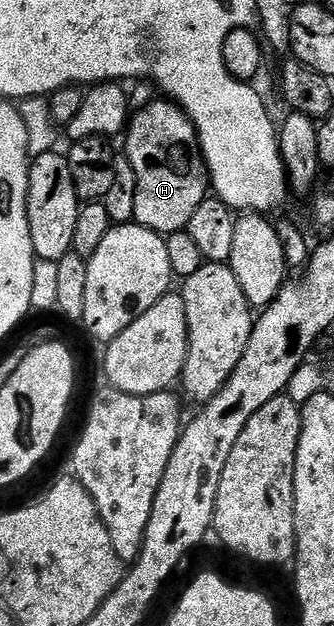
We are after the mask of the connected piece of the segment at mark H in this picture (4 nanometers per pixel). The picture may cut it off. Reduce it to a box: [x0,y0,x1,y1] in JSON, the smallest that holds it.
[124,99,210,235]

